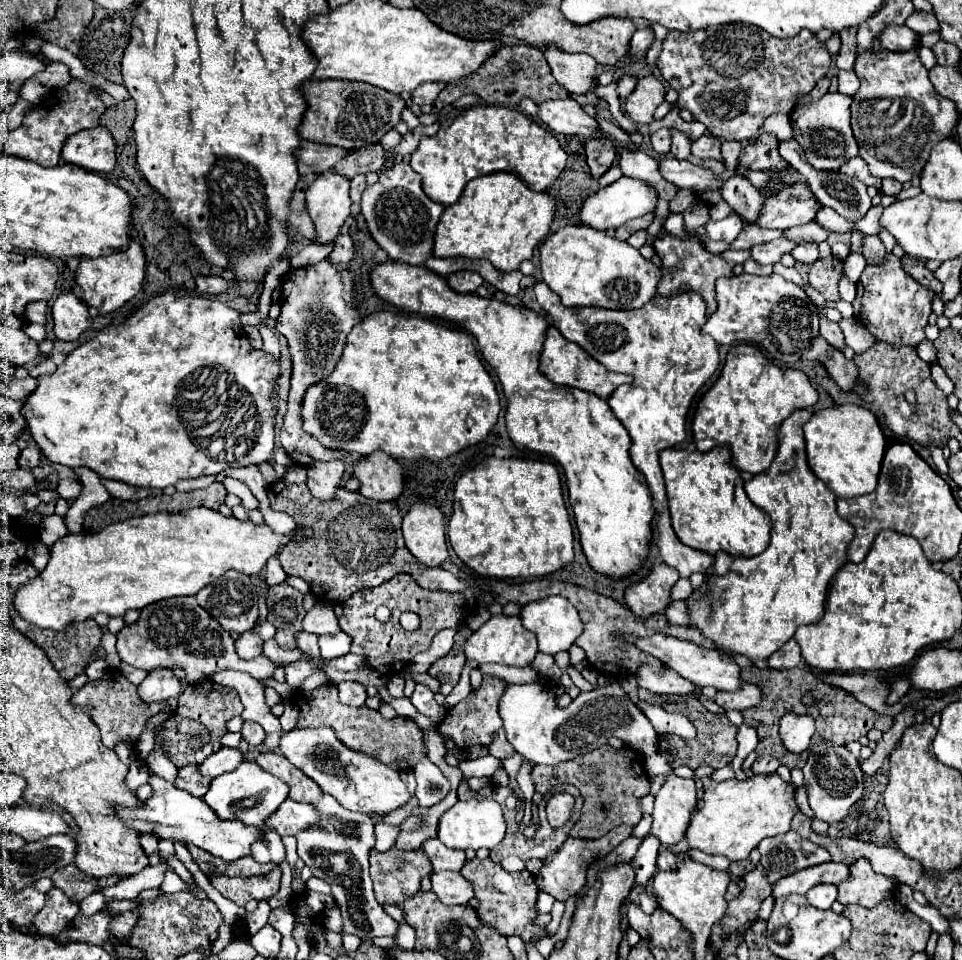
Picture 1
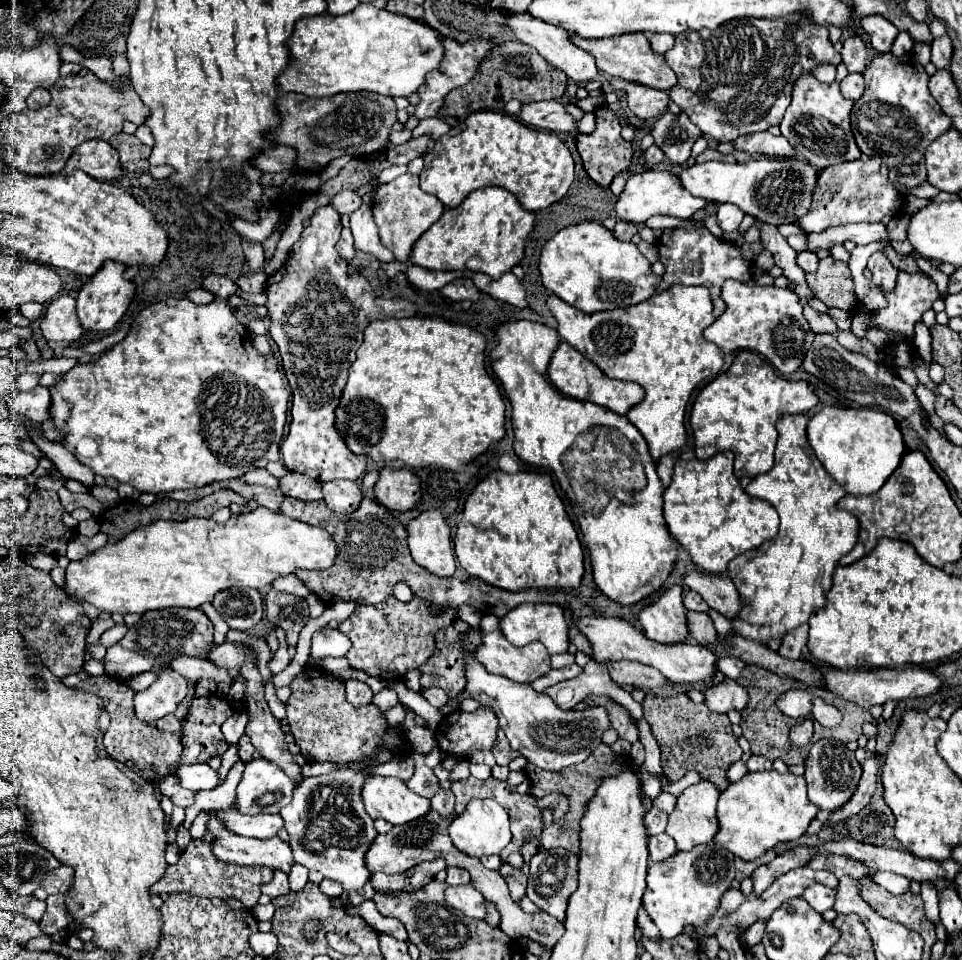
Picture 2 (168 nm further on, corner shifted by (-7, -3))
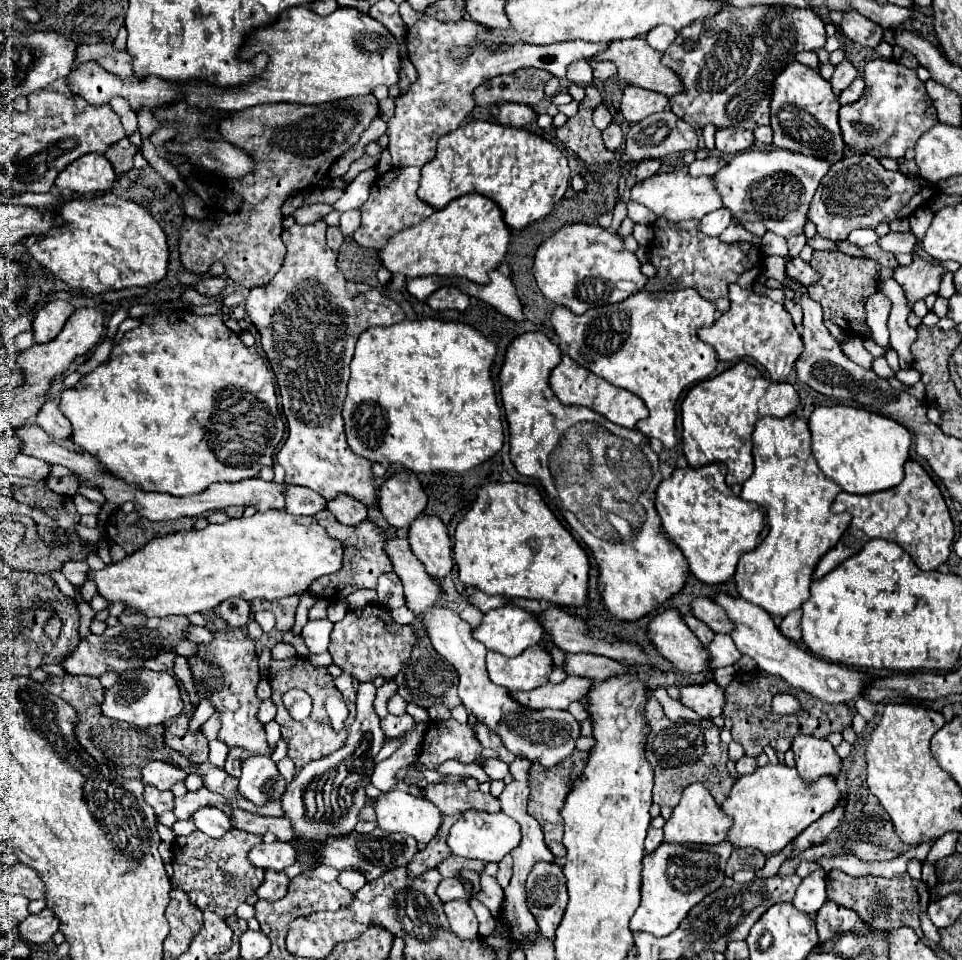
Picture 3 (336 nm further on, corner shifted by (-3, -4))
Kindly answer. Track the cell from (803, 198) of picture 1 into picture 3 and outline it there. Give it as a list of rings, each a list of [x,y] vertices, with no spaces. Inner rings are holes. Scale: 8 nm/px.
[[[848,154],[822,178],[814,200],[810,202],[808,218],[816,224],[816,230],[822,238],[846,240],[852,230],[874,230],[880,222],[890,224],[896,218],[910,216],[918,204],[924,208],[934,192],[936,188],[932,188],[930,182],[924,182],[924,178],[910,178],[900,172],[884,170],[870,154]]]

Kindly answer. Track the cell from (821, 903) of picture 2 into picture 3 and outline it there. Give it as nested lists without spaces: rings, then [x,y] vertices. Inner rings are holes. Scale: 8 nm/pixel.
[[[816,870],[810,876],[806,876],[802,880],[802,884],[796,890],[796,896],[792,900],[792,904],[806,914],[818,912],[822,908],[822,904],[826,902],[826,882],[824,882],[824,872]]]

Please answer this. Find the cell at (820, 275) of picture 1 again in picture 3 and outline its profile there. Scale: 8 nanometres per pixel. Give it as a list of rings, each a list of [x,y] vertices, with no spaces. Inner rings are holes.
[[[816,250],[810,266],[822,274],[822,280],[808,290],[808,296],[822,304],[824,320],[838,324],[848,336],[868,336],[864,304],[878,290],[880,264],[870,258],[852,258],[836,250]]]

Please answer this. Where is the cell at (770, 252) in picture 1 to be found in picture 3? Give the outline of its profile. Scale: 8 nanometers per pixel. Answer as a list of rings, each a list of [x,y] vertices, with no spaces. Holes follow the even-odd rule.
[[[888,232],[878,240],[878,246],[882,246],[888,252],[904,252],[910,254],[916,246],[916,236],[912,232]]]

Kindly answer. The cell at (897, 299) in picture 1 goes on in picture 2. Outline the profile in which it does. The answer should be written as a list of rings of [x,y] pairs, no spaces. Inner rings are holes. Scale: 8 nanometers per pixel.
[[[900,271],[896,287],[884,293],[888,307],[874,311],[874,321],[894,333],[902,333],[906,339],[914,337],[914,325],[922,321],[922,313],[932,309],[932,303],[940,297],[936,283],[926,277],[916,277]]]

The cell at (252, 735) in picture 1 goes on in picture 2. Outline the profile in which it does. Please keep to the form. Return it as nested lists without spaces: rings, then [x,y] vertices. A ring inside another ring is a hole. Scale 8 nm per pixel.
[[[242,735],[238,743],[240,743],[240,759],[242,759],[242,761],[250,761],[250,759],[252,759],[252,755],[254,755],[254,751],[256,751],[256,749],[254,749],[254,745],[250,743],[250,737]]]

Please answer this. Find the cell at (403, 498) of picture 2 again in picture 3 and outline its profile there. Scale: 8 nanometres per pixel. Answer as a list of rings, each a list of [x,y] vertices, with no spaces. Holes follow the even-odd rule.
[[[400,472],[388,478],[380,488],[380,512],[394,528],[410,528],[424,512],[428,496],[414,472]]]

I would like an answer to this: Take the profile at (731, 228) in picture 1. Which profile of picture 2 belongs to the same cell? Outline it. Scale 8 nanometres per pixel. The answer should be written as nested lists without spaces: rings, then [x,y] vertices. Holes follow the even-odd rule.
[[[722,203],[718,207],[716,219],[724,231],[736,231],[744,219],[744,211],[732,203]]]

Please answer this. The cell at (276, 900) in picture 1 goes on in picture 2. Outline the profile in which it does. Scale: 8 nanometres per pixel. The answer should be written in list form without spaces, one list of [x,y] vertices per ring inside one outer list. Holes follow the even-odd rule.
[[[208,811],[208,829],[212,839],[212,853],[232,865],[266,865],[270,869],[290,871],[294,857],[292,847],[284,843],[280,837],[272,839],[256,839],[242,837],[230,831],[222,819],[218,819],[216,811]]]

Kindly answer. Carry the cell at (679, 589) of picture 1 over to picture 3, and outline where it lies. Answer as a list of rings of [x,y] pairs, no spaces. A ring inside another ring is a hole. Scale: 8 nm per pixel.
[[[698,598],[692,602],[692,614],[706,622],[716,634],[730,634],[734,624],[726,616],[726,612],[712,600],[712,598]]]

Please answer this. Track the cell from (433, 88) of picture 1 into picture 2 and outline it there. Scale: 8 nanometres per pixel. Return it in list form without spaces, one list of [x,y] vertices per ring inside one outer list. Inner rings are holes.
[[[442,37],[444,47],[446,47],[446,57],[440,63],[440,69],[434,69],[434,73],[428,75],[428,81],[418,89],[420,95],[420,103],[416,107],[416,117],[418,119],[426,119],[426,117],[436,117],[438,109],[442,107],[442,99],[446,97],[446,93],[450,93],[456,87],[462,87],[470,81],[470,77],[476,73],[480,61],[484,59],[484,55],[488,55],[488,51],[492,49],[494,41],[468,41],[468,43],[456,43],[450,41],[448,37]]]

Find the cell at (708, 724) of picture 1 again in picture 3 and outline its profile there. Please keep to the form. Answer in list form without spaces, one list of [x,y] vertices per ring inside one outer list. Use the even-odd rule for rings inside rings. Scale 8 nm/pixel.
[[[650,698],[646,702],[646,720],[650,724],[650,734],[646,742],[646,758],[650,766],[654,768],[654,802],[658,806],[670,806],[674,808],[684,792],[686,786],[700,782],[706,786],[706,790],[714,796],[718,804],[722,804],[736,778],[726,770],[728,762],[728,746],[720,740],[720,730],[712,724],[712,720],[702,722],[690,722],[684,718],[668,720],[662,704],[656,698]]]

